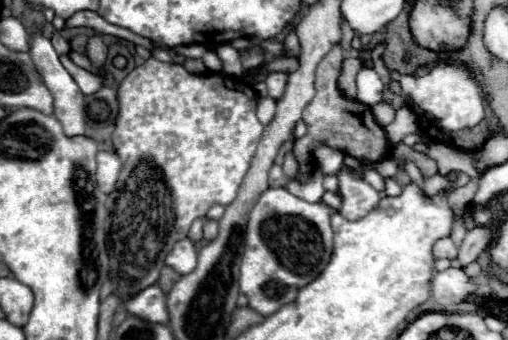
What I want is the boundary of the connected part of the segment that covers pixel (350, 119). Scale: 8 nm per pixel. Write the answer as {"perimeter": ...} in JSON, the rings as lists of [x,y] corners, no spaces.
{"perimeter":[[[337,44],[317,66],[317,80],[315,80],[317,94],[309,102],[309,106],[303,110],[303,120],[307,124],[309,132],[307,132],[307,136],[295,140],[295,146],[293,146],[293,152],[301,164],[301,172],[299,172],[297,180],[305,180],[309,176],[309,172],[315,168],[311,150],[317,144],[327,144],[331,148],[337,148],[343,154],[351,154],[351,156],[359,158],[361,162],[377,162],[377,160],[385,158],[391,150],[391,148],[387,148],[385,130],[373,120],[371,108],[357,100],[349,100],[339,92],[337,76],[341,72],[341,62],[343,62],[343,54],[341,54],[341,46]]]}

